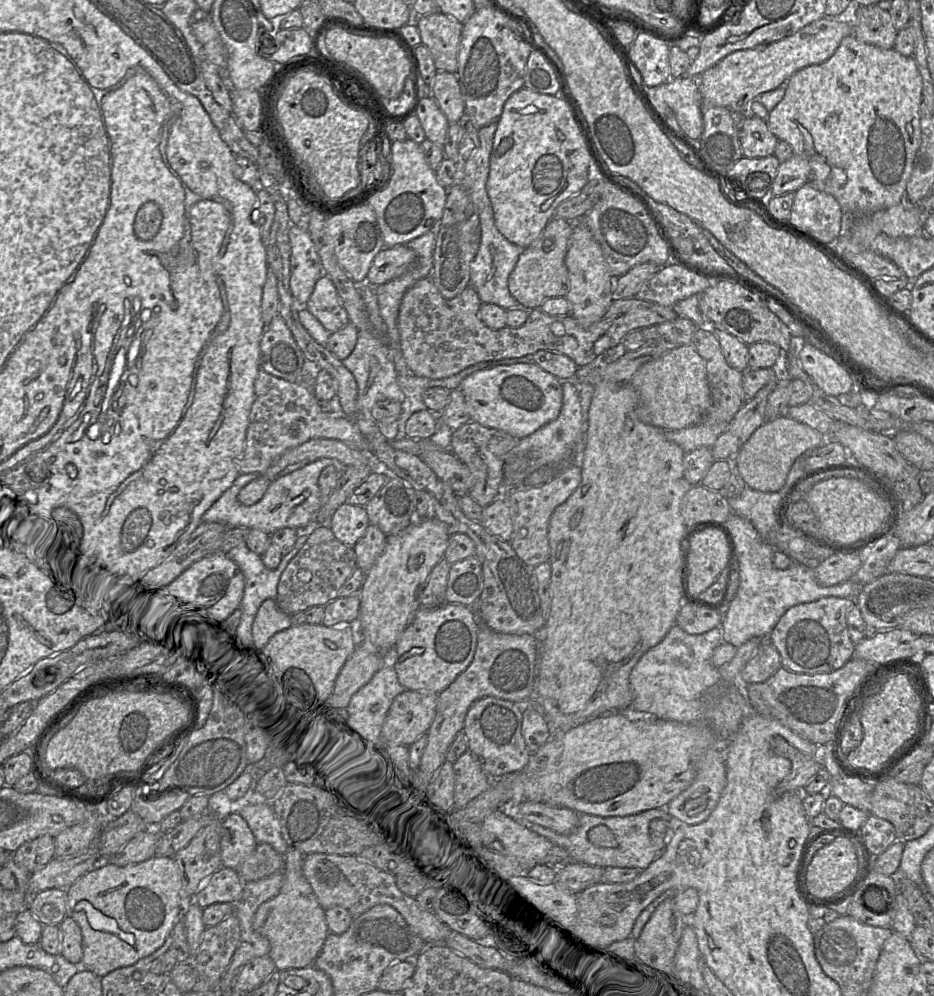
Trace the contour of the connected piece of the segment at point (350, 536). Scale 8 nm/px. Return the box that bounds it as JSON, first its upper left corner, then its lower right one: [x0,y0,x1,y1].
[328,502,369,548]

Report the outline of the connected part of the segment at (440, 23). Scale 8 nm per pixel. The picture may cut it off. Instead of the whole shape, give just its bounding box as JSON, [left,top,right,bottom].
[415,12,463,73]

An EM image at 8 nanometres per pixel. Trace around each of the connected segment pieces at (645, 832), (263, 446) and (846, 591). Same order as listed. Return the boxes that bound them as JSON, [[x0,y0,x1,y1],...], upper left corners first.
[[531,807,672,871],[240,369,367,474],[721,513,861,647]]

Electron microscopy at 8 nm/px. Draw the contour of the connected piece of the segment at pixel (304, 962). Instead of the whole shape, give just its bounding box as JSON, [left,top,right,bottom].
[253,847,330,971]

